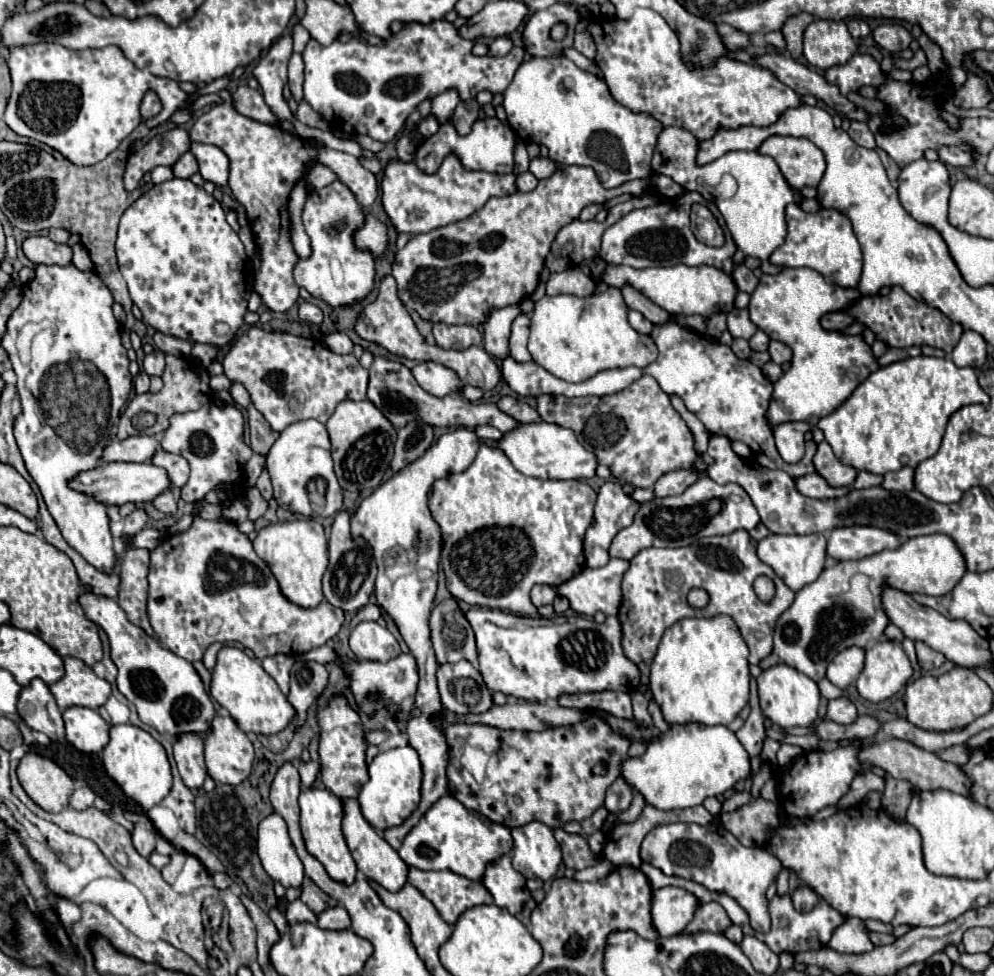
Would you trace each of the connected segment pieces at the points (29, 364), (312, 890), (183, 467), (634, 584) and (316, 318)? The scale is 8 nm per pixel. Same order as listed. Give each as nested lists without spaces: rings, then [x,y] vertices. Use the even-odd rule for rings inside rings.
[[[37,265],[35,279],[23,289],[23,301],[13,311],[7,323],[7,333],[1,341],[1,345],[9,353],[9,361],[17,375],[17,391],[21,397],[23,415],[15,421],[15,439],[21,449],[25,467],[33,477],[33,481],[39,485],[43,499],[49,507],[49,513],[53,515],[65,541],[77,553],[81,553],[81,557],[87,563],[91,563],[95,569],[103,573],[111,573],[111,569],[115,567],[115,551],[113,551],[113,537],[109,531],[107,507],[83,493],[69,489],[67,483],[77,473],[99,465],[101,449],[107,443],[107,433],[111,429],[111,423],[119,419],[119,413],[125,407],[129,391],[133,387],[127,349],[121,345],[119,323],[113,317],[111,305],[113,305],[113,297],[109,289],[93,271],[79,271],[75,265],[64,267]],[[43,319],[49,319],[57,327],[57,335],[53,337],[49,351],[41,355],[39,361],[21,361],[15,349],[19,329],[29,321],[43,321]]]
[[[305,877],[305,881],[303,881],[303,887],[301,887],[301,901],[313,911],[313,913],[321,913],[321,911],[325,911],[327,907],[333,907],[333,905],[337,905],[337,901],[335,899],[331,899],[327,893],[323,893],[311,879],[307,879]]]
[[[157,449],[155,451],[155,457],[151,457],[151,463],[153,465],[159,465],[159,467],[163,467],[167,471],[167,477],[171,481],[171,491],[181,489],[187,483],[189,465],[187,465],[187,461],[183,457],[173,455],[173,453],[167,453],[163,449]]]
[[[737,529],[729,535],[721,535],[721,537],[703,537],[697,543],[691,543],[687,547],[679,547],[679,549],[657,549],[657,547],[649,547],[643,549],[639,555],[635,555],[631,559],[631,567],[623,577],[623,603],[619,607],[619,621],[623,627],[623,649],[625,655],[633,661],[633,663],[643,663],[643,661],[651,661],[657,645],[661,641],[661,635],[665,633],[667,627],[671,627],[673,623],[685,619],[685,617],[715,617],[715,615],[729,615],[737,629],[741,631],[743,641],[749,647],[749,663],[757,665],[761,659],[765,659],[771,649],[773,649],[773,629],[775,629],[775,621],[777,617],[793,603],[795,593],[783,583],[783,579],[779,579],[775,575],[775,571],[765,565],[763,561],[759,561],[757,551],[755,551],[755,541],[749,537],[749,533],[745,529]],[[759,575],[767,575],[773,579],[775,587],[777,587],[777,595],[771,603],[761,603],[759,597],[753,591],[753,581]],[[693,587],[701,587],[709,593],[711,601],[705,609],[693,609],[687,605],[687,593]]]
[[[303,301],[303,303],[299,305],[299,319],[301,319],[301,321],[307,321],[307,323],[313,323],[313,325],[321,325],[323,313],[321,313],[321,309],[319,309],[317,305]]]

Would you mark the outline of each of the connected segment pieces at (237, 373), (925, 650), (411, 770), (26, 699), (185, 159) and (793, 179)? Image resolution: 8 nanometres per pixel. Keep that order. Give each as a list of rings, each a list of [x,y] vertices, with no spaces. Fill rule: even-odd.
[[[249,327],[229,349],[225,355],[225,375],[229,381],[241,383],[249,391],[253,405],[275,431],[283,431],[287,425],[303,419],[317,419],[319,423],[325,423],[341,401],[363,401],[367,391],[367,369],[361,367],[355,355],[337,355],[319,341],[279,331],[265,331],[259,327]]]
[[[915,641],[915,651],[917,651],[917,661],[923,669],[935,669],[945,663],[945,657],[933,649],[929,649],[923,641]]]
[[[399,747],[385,753],[379,753],[369,763],[369,781],[363,785],[357,801],[361,805],[361,813],[369,825],[379,829],[381,833],[389,827],[401,825],[419,805],[421,795],[421,763],[419,755],[413,747]]]
[[[33,679],[27,687],[21,689],[17,713],[27,723],[27,727],[45,733],[49,739],[59,741],[65,737],[61,711],[49,687],[41,679]]]
[[[191,151],[183,153],[179,157],[179,161],[173,165],[173,175],[179,177],[179,179],[187,179],[187,177],[191,177],[197,171],[199,171],[199,165],[197,165],[197,161],[195,161],[195,157],[193,157]]]
[[[773,135],[761,143],[759,153],[773,157],[785,181],[797,191],[817,187],[825,173],[823,151],[809,139]]]

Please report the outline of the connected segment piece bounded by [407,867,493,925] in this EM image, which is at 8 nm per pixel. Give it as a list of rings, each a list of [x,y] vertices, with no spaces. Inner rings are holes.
[[[411,867],[407,881],[435,905],[449,925],[453,925],[465,909],[493,903],[491,893],[481,881],[471,881],[453,871],[421,871]]]

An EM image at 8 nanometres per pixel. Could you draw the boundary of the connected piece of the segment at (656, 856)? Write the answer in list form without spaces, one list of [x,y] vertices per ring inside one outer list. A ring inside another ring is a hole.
[[[719,823],[711,825],[657,825],[647,833],[641,845],[641,859],[659,867],[665,875],[677,875],[683,879],[693,879],[703,883],[711,891],[721,891],[739,901],[739,905],[749,913],[751,927],[759,933],[767,933],[771,919],[767,913],[765,891],[777,881],[781,863],[767,849],[747,849],[735,841],[731,833]]]

